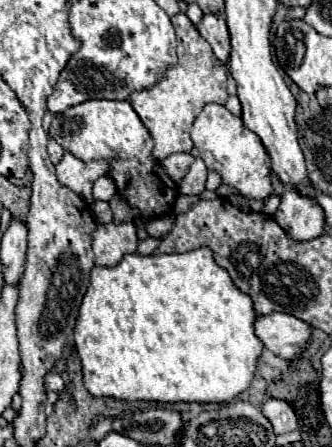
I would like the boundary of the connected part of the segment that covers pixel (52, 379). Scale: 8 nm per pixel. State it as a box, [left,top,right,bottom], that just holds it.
[45,373,65,391]

